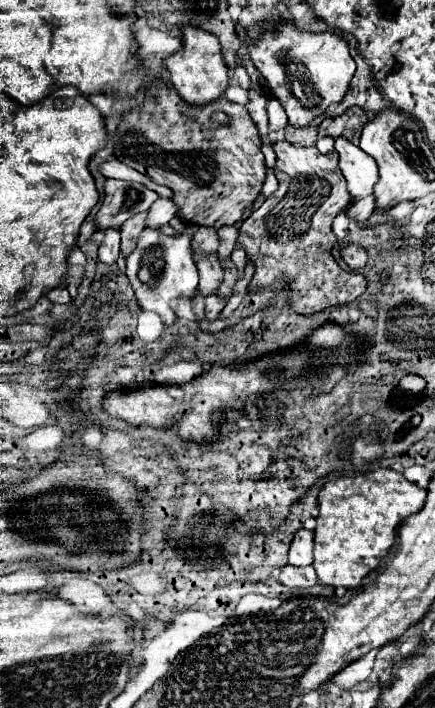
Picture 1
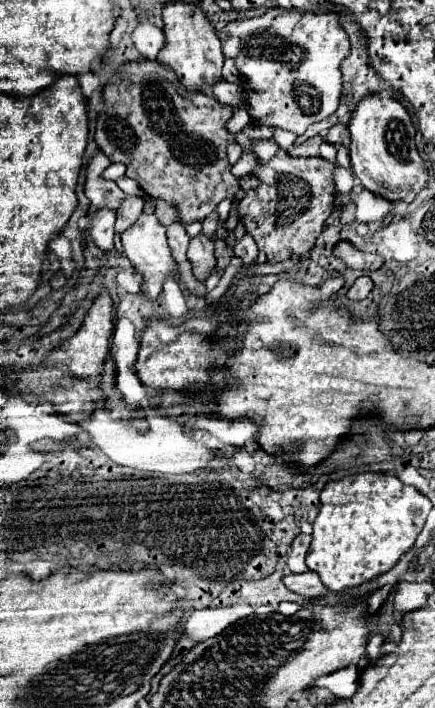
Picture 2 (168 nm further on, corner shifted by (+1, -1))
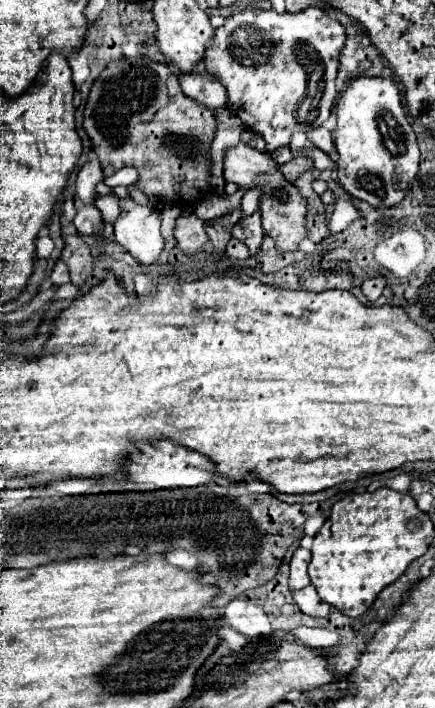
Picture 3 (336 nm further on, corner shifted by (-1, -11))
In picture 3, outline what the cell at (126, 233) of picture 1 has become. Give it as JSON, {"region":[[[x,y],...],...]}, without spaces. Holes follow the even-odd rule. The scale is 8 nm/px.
{"region":[[[98,195],[96,199],[96,207],[100,209],[104,221],[114,223],[120,217],[120,199],[116,195]]]}

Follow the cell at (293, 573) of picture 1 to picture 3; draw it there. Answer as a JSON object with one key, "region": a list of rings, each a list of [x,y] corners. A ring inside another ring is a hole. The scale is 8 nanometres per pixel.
{"region":[[[308,585],[308,587],[304,587],[304,589],[298,589],[298,591],[294,591],[292,595],[294,595],[294,601],[296,601],[296,605],[300,607],[300,611],[306,613],[306,615],[326,617],[326,615],[330,613],[330,605],[324,603],[324,601],[318,597],[318,593],[316,593],[316,589],[314,589],[312,585]]]}

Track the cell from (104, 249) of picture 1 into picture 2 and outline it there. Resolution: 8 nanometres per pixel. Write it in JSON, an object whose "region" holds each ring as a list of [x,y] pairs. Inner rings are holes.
{"region":[[[98,209],[92,217],[90,237],[96,241],[96,245],[102,251],[110,251],[114,247],[114,217],[116,213],[112,209]]]}

